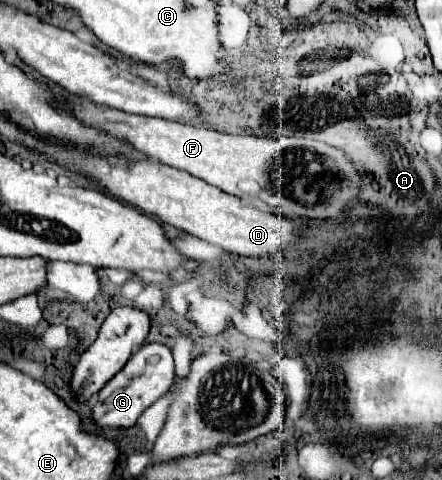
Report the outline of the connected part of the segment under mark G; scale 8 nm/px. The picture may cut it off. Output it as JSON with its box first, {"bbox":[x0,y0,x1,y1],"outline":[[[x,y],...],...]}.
{"bbox":[92,343,176,427],"outline":[[[148,343],[142,345],[124,365],[116,377],[112,377],[102,391],[98,393],[94,407],[92,407],[92,419],[100,427],[132,427],[138,417],[148,409],[152,403],[156,403],[160,397],[164,397],[176,379],[174,359],[168,345],[162,343]]]}

